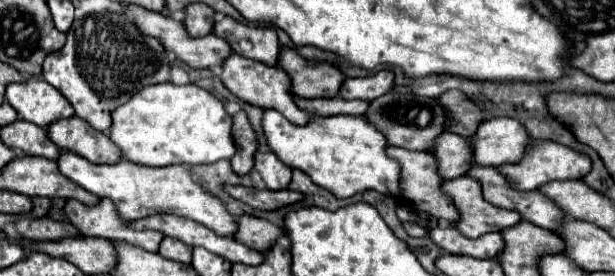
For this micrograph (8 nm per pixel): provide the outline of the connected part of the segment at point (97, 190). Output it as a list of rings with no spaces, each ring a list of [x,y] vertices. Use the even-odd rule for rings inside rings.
[[[67,149],[61,151],[57,165],[59,165],[59,171],[79,187],[91,191],[97,197],[111,199],[117,207],[119,217],[123,217],[125,221],[141,219],[155,213],[175,213],[175,215],[183,215],[187,219],[199,221],[201,225],[207,225],[211,231],[219,235],[233,235],[237,229],[235,217],[227,211],[227,207],[217,197],[205,193],[203,187],[193,181],[189,169],[183,165],[145,167],[145,165],[131,163],[127,159],[121,159],[113,165],[95,165]]]

